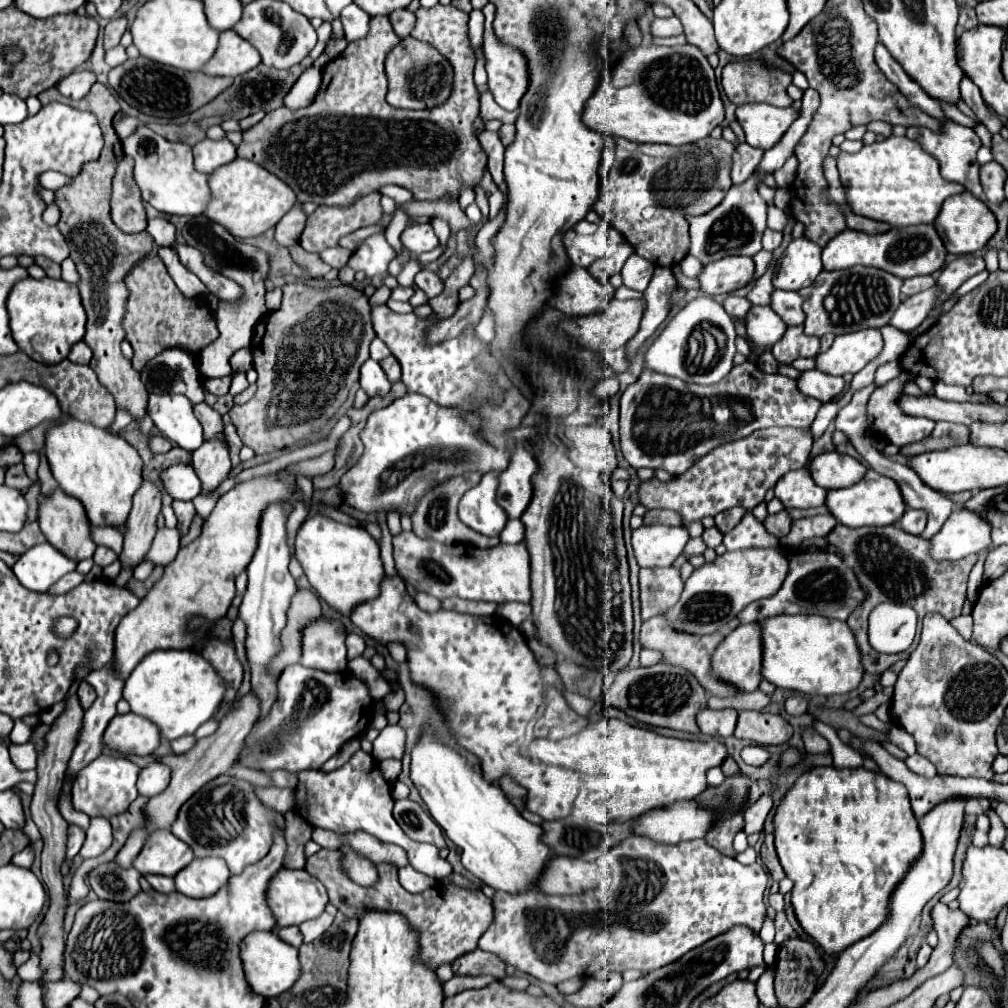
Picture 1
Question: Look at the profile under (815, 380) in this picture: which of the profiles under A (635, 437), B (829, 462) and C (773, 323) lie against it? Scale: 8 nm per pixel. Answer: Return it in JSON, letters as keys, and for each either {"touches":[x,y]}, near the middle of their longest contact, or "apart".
{"A":{"touches":[805,394]},"B":"apart","C":"apart"}

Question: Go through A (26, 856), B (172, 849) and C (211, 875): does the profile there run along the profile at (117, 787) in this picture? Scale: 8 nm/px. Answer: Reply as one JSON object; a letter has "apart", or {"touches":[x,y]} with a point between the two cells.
{"A":"apart","B":"apart","C":"apart"}

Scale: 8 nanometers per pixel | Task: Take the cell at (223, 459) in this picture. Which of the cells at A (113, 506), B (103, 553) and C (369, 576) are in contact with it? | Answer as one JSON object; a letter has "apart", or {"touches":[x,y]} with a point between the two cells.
{"A":"apart","B":"apart","C":"apart"}

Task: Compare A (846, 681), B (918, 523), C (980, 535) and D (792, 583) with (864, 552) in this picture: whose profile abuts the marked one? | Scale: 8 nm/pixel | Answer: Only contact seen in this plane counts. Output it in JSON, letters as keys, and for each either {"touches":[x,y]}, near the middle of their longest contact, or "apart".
{"A":{"touches":[857,643]},"B":{"touches":[906,531]},"C":{"touches":[945,560]},"D":{"touches":[857,581]}}

